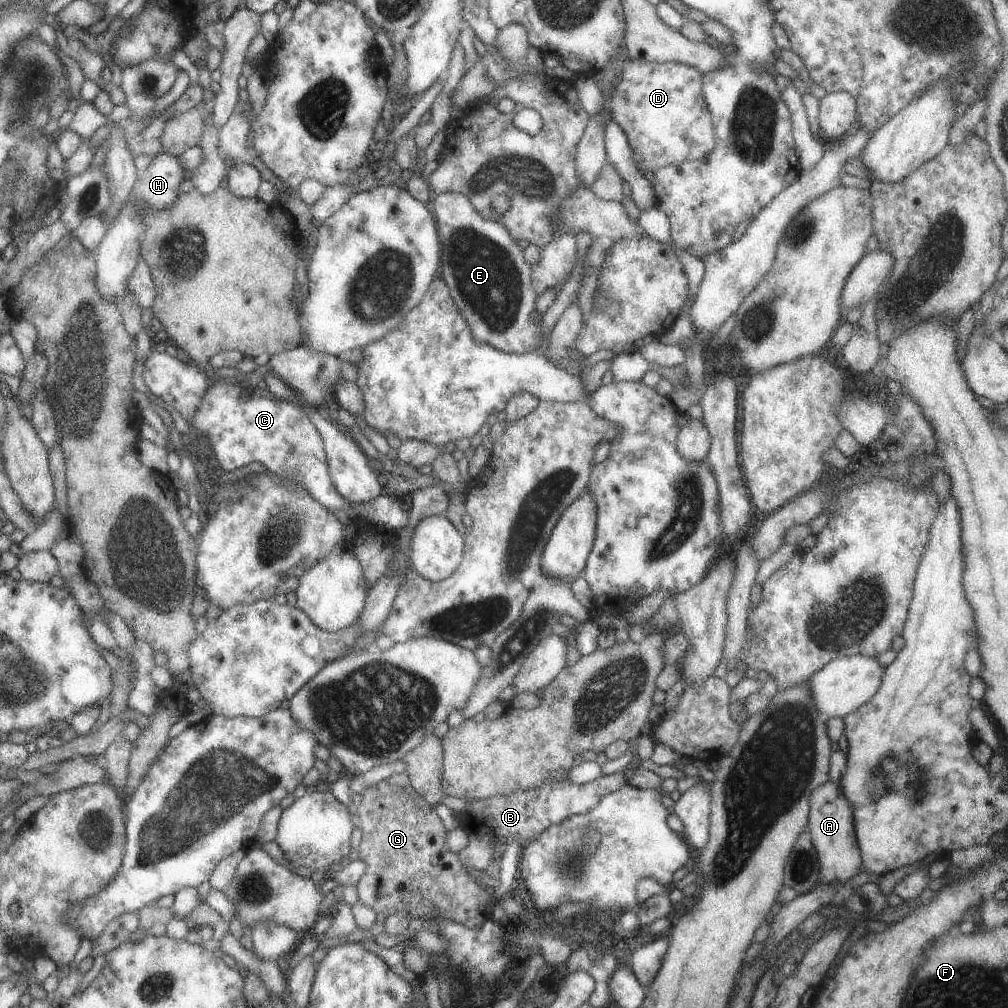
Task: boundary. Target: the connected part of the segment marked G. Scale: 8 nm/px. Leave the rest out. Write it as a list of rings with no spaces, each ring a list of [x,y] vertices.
[[[406,773],[389,777],[365,788],[358,806],[351,807],[355,825],[361,830],[359,845],[356,846],[358,859],[365,863],[361,878],[354,884],[357,902],[371,908],[375,914],[384,912],[388,917],[397,911],[404,911],[416,923],[427,918],[447,919],[473,928],[487,920],[493,900],[489,890],[478,880],[472,879],[461,864],[458,856],[446,849],[446,831],[443,824],[420,794],[410,785]]]

